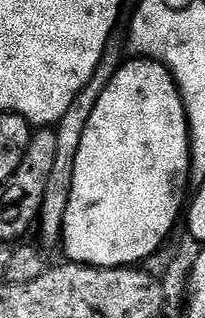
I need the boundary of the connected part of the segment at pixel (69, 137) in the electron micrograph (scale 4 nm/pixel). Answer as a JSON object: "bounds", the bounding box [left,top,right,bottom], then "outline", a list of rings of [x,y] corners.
{"bounds":[38,44,124,250],"outline":[[[109,44],[108,49],[104,51],[104,55],[98,67],[94,71],[93,77],[83,87],[78,97],[74,99],[66,114],[55,126],[57,136],[57,157],[53,162],[53,171],[47,178],[46,190],[43,193],[43,204],[40,206],[40,218],[38,220],[38,231],[40,227],[39,242],[43,248],[50,250],[61,244],[64,233],[64,221],[66,213],[66,205],[69,204],[70,192],[74,183],[74,166],[75,158],[78,157],[79,146],[82,143],[82,136],[86,129],[86,124],[90,121],[90,116],[94,113],[94,108],[98,103],[102,93],[106,91],[106,86],[113,80],[114,73],[117,72],[121,64],[124,62],[124,56],[121,55],[118,44]]]}

